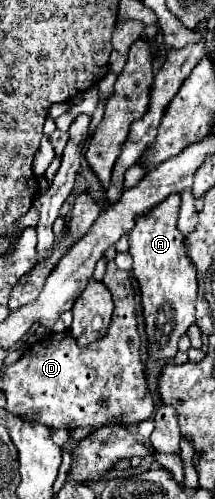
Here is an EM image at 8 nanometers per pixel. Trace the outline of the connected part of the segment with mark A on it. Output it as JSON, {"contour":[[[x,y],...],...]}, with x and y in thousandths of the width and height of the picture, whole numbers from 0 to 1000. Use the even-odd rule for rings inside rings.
{"contour":[[[805,387],[684,431],[647,431],[600,467],[600,511],[619,515],[619,551],[647,567],[674,667],[693,687],[721,667],[721,719],[805,719],[833,675],[907,647],[916,551],[851,499],[851,471],[823,459],[842,391]]]}

